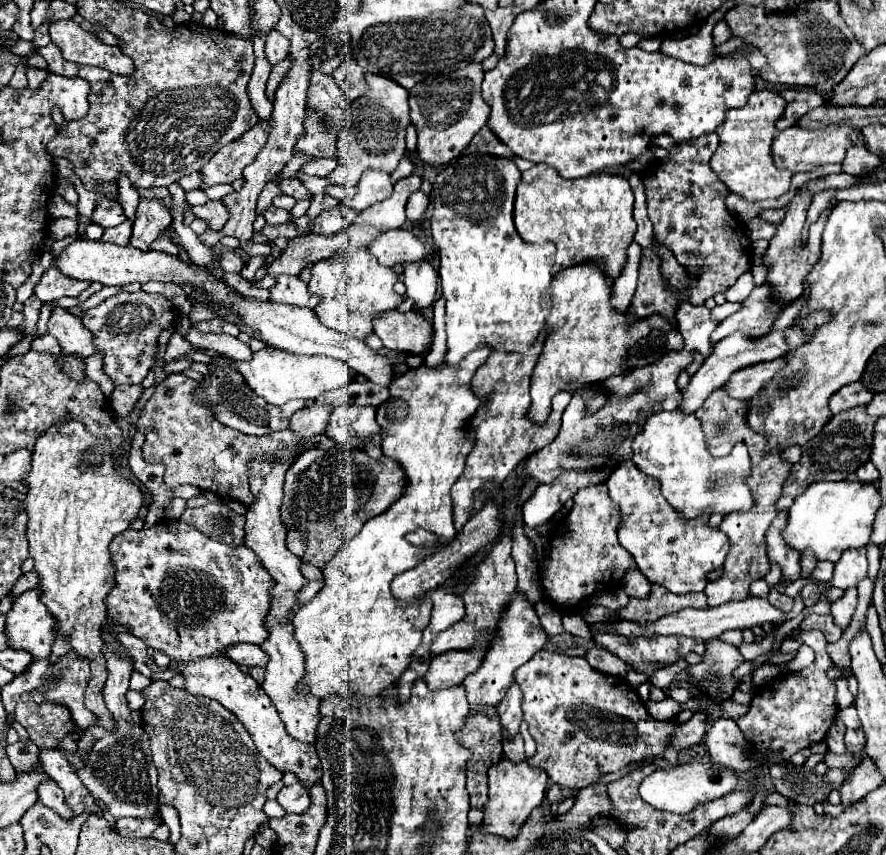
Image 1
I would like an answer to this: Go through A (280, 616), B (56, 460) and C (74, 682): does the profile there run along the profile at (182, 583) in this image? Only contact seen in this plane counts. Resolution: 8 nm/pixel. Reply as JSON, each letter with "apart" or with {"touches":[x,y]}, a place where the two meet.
{"A":{"touches":[268,592]},"B":{"touches":[113,567]},"C":"apart"}

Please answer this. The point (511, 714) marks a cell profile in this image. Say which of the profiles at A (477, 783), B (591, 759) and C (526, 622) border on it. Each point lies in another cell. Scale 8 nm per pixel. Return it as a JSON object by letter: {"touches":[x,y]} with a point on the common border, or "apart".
{"A":{"touches":[498,718]},"B":{"touches":[521,699]},"C":{"touches":[504,694]}}

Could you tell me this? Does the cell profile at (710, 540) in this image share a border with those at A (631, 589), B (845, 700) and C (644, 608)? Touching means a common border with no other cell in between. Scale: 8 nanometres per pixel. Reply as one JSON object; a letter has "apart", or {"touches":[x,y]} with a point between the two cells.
{"A":{"touches":[644,575]},"B":"apart","C":{"touches":[676,593]}}

